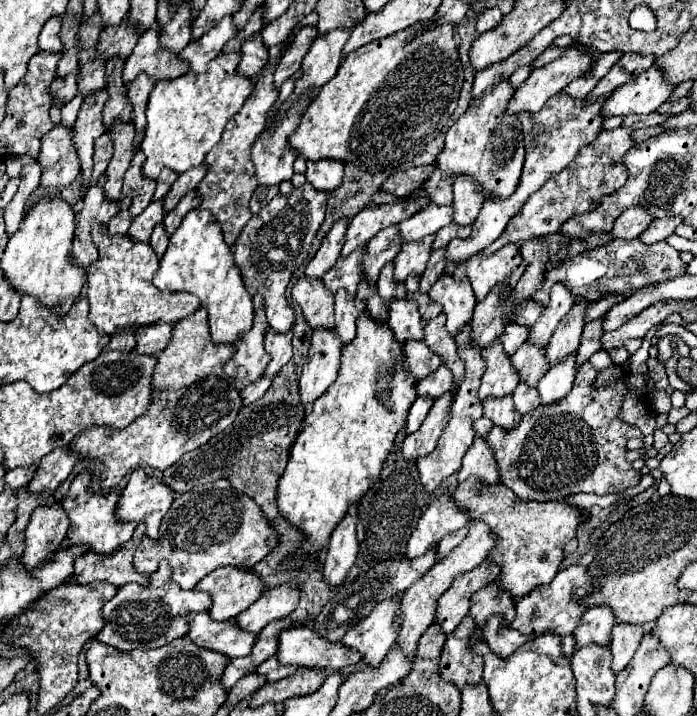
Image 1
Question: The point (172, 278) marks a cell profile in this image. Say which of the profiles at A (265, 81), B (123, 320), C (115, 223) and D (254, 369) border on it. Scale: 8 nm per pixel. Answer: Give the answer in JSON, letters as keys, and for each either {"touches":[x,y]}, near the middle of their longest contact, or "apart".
{"A":{"touches":[218,223]},"B":{"touches":[172,290]},"C":"apart","D":{"touches":[248,330]}}

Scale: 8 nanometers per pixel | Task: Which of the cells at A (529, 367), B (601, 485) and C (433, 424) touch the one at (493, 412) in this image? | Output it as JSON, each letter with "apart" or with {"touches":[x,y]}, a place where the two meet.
{"A":"apart","B":{"touches":[511,427]},"C":"apart"}

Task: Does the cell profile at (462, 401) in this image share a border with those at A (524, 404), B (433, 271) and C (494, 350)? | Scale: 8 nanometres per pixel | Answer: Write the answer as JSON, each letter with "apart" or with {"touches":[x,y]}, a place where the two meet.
{"A":"apart","B":"apart","C":{"touches":[482,375]}}

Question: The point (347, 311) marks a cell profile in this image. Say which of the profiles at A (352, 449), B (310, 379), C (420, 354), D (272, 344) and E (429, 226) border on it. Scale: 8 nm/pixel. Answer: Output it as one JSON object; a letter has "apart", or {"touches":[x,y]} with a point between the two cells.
{"A":{"touches":[355,328]},"B":{"touches":[338,335]},"C":"apart","D":"apart","E":"apart"}

